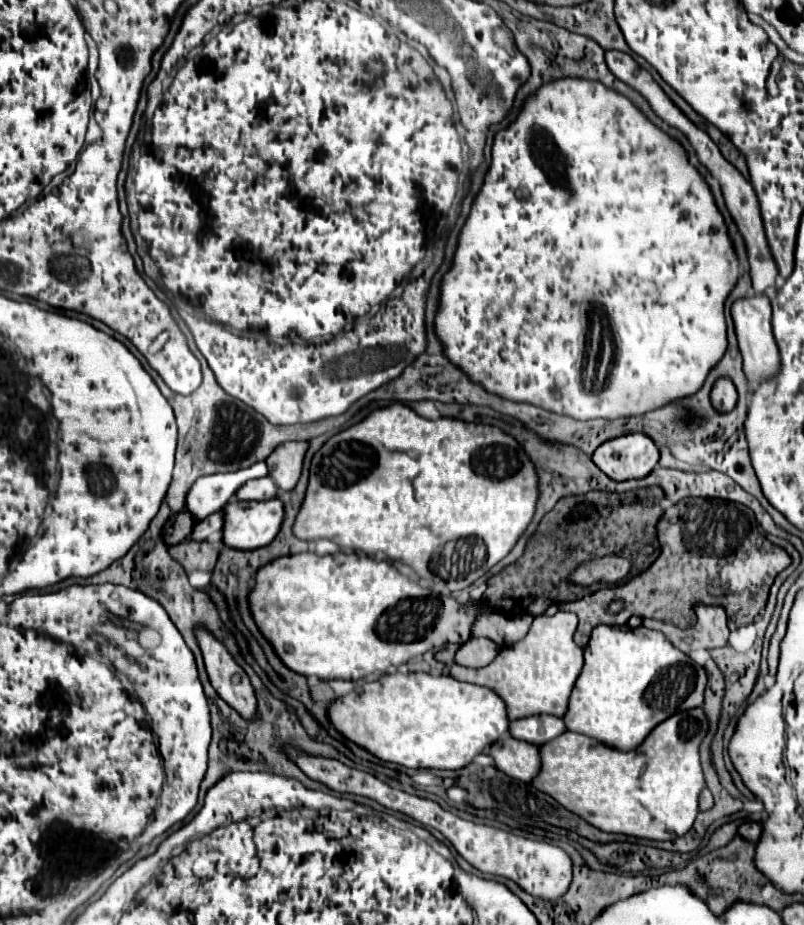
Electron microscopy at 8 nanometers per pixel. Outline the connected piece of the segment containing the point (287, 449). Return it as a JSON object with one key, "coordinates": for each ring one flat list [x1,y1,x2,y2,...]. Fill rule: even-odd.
{"coordinates":[[283,442,269,454,269,476,279,490,293,490,293,486,297,486,307,448,309,442]]}

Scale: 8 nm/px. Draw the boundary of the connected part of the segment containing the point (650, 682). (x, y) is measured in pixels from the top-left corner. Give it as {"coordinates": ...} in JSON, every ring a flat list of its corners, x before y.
{"coordinates":[[627,624,623,626,597,626,593,630,589,644,585,646,585,666,581,676,575,682,573,694,569,698,569,710,563,716,563,722,567,730,591,736,595,740,607,742,607,746,621,748,621,750,633,750,637,748,649,732,667,720,675,710,683,706,683,710,697,708,703,704,707,688,707,670,699,664,695,664,689,656,681,654,665,634,659,630,651,630,645,626,631,628]]}

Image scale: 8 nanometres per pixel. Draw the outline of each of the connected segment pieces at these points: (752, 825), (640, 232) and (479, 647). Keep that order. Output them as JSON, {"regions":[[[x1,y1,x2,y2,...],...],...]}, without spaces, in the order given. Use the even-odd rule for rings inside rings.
{"regions":[[[745,822,739,826,739,836,749,842,759,842,761,838,761,822]],[[561,78,541,86,541,90,537,90,537,94,525,102,519,118,507,130,495,136,491,168,461,230,453,268,445,274,441,284,441,310,435,318,435,330,445,346,447,358,465,370,473,382,481,382,493,394,517,402,529,402,577,420,625,418,659,408,675,398,691,396,701,388,709,370,721,360,727,348,727,328,725,318,721,318,721,306,725,304,725,298,735,286,737,278,737,258,727,236,723,216,715,206,709,186,689,164,683,146,661,132,627,98,605,88,601,82],[565,300,579,300,579,306,559,306],[585,306,589,306,589,310,591,306,603,306,607,316,615,320,615,356,611,358,611,376,599,390,585,388,583,380,583,352,587,334]],[[471,638,463,646,459,646,455,654,455,662,461,666,483,668,491,662,491,658,499,652,499,646,487,638]]]}

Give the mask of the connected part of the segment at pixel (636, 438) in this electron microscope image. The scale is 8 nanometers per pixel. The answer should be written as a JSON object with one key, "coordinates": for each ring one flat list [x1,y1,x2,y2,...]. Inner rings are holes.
{"coordinates":[[641,432,623,434,603,442,593,452,593,462,613,480,631,480,647,476,659,462,657,444]]}

